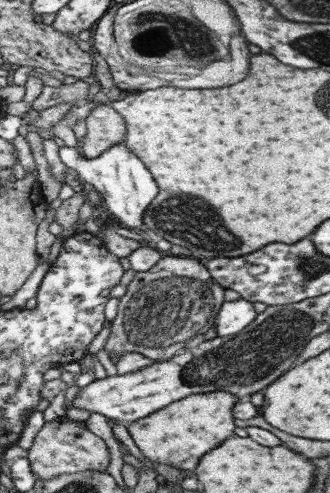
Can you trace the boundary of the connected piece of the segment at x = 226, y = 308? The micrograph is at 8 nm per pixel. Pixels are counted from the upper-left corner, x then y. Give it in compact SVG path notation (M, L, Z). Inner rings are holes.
M245 299L223 301L213 325L216 335L222 338L232 336L248 326L256 315L251 302Z

